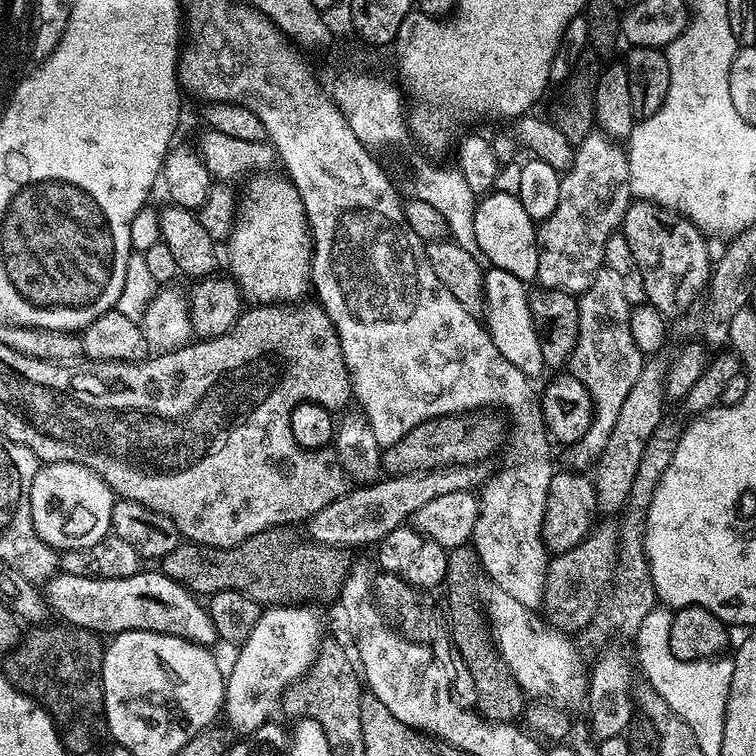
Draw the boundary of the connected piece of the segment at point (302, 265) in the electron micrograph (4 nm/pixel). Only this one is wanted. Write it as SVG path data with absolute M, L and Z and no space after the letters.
M284 178L256 188L256 197L248 209L236 221L236 228L226 241L230 275L239 285L243 295L256 304L282 304L296 302L304 291L309 291L312 275L312 237L308 231L308 219L304 203L291 181Z

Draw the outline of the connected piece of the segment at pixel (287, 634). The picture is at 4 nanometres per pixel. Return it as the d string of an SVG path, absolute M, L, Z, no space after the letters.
M285 602L265 607L258 618L258 626L250 630L250 638L239 645L237 652L240 653L232 664L232 673L229 671L226 676L223 707L226 716L228 712L227 723L237 733L251 734L265 727L289 689L303 680L321 655L324 624L319 614L304 604L307 603Z

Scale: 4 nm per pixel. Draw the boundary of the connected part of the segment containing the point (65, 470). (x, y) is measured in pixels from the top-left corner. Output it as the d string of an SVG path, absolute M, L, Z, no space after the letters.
M45 463L36 472L30 498L38 505L38 527L42 530L43 540L57 550L89 548L113 531L112 511L117 497L97 472L81 464Z

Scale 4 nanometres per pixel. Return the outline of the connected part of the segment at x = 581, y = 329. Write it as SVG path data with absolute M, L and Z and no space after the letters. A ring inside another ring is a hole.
M606 267L597 270L594 282L590 282L588 289L578 296L578 342L566 365L567 371L578 378L586 390L590 390L590 398L594 402L590 430L586 430L579 442L570 448L572 460L576 463L573 465L577 469L587 469L587 464L588 467L595 465L602 450L606 450L610 430L614 430L614 422L618 422L618 413L626 403L626 394L630 394L630 386L638 382L638 374L642 374L646 356L638 350L634 334L630 334L631 317L632 308L622 291L621 276Z

